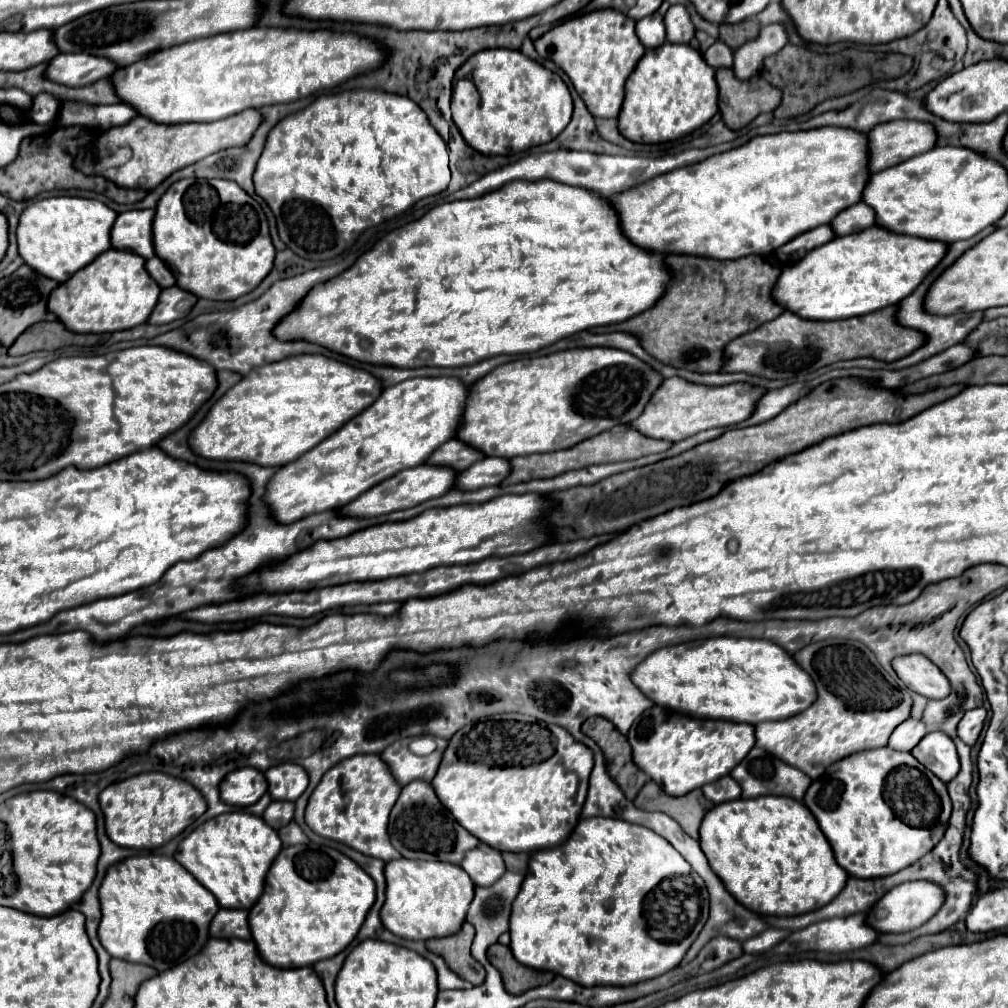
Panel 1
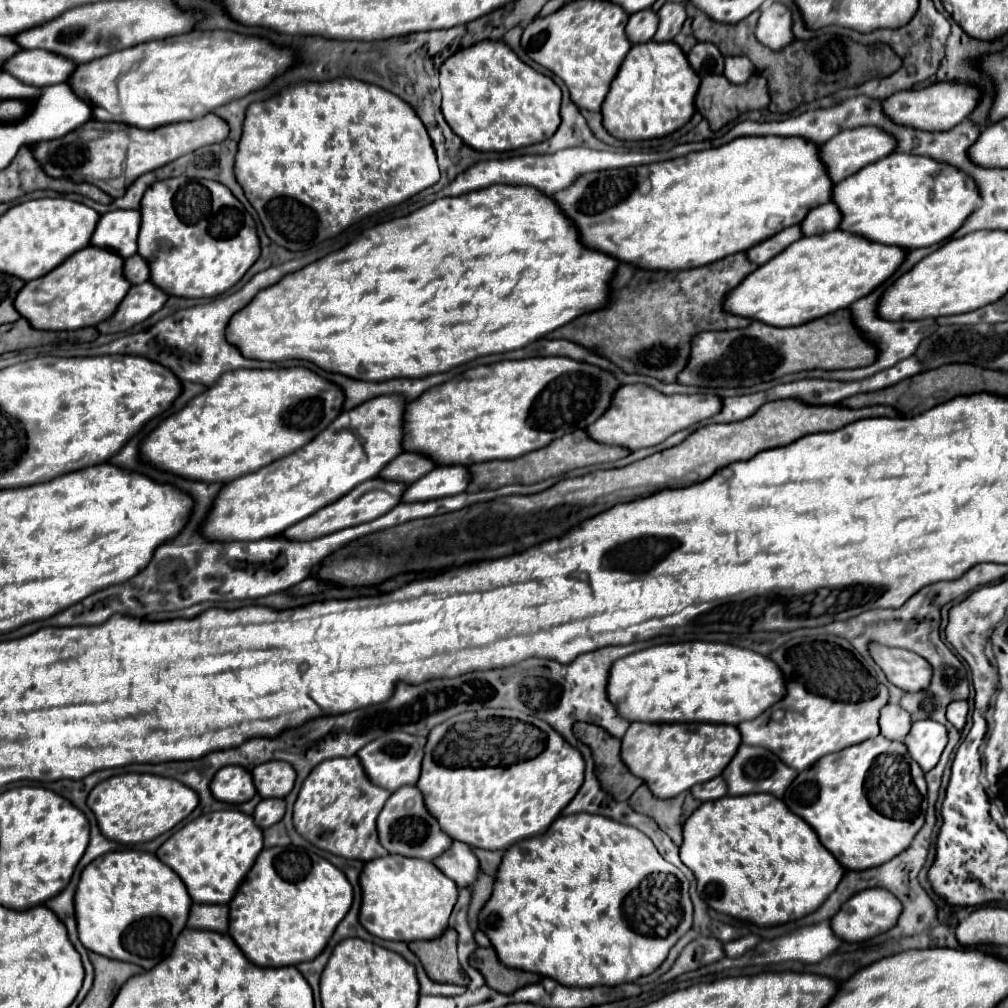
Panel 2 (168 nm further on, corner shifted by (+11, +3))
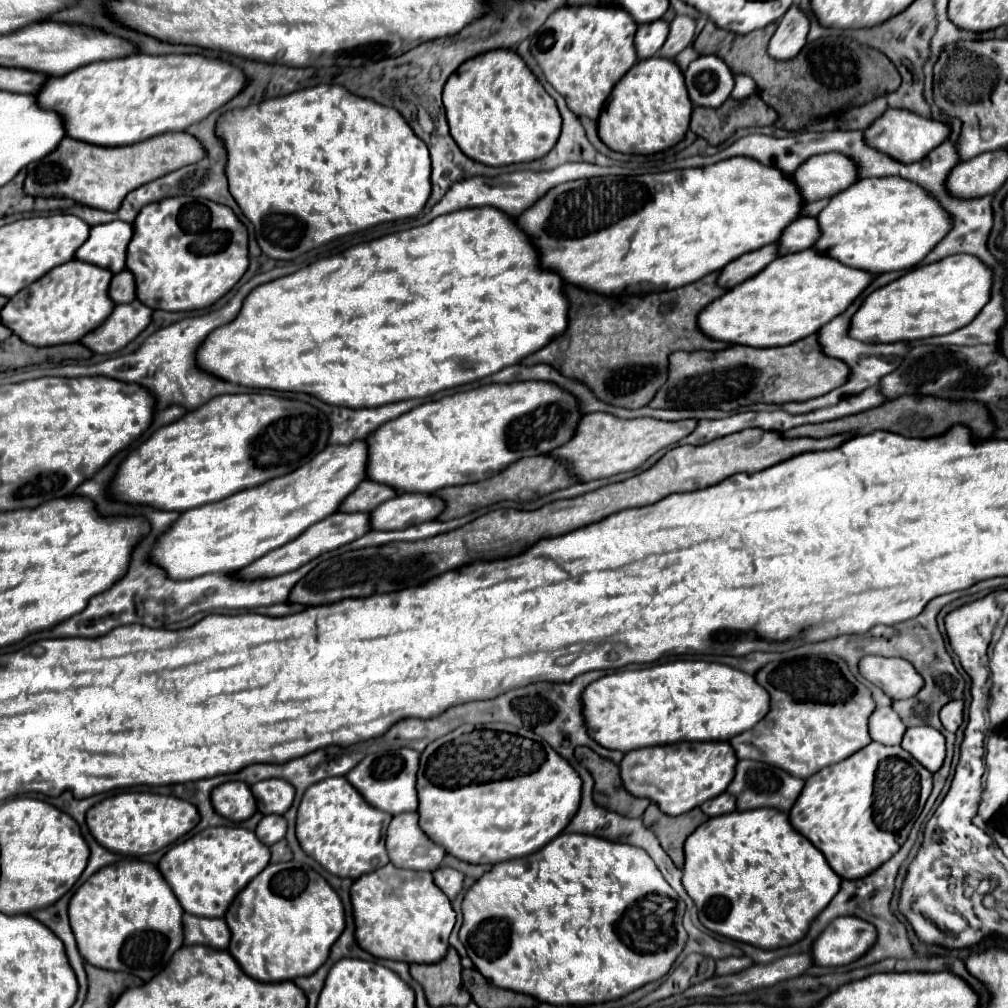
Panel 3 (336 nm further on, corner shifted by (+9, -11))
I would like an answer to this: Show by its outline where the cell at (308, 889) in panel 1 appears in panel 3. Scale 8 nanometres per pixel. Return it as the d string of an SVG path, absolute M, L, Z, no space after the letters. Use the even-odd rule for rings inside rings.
M296 861L268 865L226 911L232 939L228 951L246 975L262 983L312 975L344 931L344 907L338 893L310 867Z

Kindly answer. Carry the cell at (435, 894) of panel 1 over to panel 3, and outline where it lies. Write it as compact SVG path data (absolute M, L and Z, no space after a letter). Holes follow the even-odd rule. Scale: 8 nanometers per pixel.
M392 863L362 875L350 887L356 941L378 959L406 963L438 963L448 951L448 937L456 923L450 899L434 885L432 873L398 869Z

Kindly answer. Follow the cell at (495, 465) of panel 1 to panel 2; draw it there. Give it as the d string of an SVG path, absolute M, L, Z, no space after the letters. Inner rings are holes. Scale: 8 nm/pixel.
M444 465L430 471L426 477L414 481L402 501L426 501L426 499L440 499L446 495L458 495L466 491L470 483L470 471L462 465Z

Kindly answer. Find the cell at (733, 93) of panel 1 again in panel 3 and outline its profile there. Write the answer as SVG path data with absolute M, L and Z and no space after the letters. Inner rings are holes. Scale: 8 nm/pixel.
M756 93L748 99L736 101L728 99L718 109L694 107L690 131L698 137L706 139L710 145L720 145L726 141L736 129L752 127L752 125L772 125L778 119L776 111L768 107Z

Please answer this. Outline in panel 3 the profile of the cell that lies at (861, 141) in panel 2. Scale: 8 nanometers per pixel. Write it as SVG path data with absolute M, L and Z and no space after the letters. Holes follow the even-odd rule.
M822 153L804 161L792 175L804 203L834 197L858 181L856 163L842 153Z

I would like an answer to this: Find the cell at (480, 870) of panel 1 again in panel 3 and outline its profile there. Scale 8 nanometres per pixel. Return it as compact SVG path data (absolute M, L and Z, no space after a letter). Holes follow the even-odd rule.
M440 867L432 873L434 877L434 883L446 893L446 897L450 901L454 901L454 897L462 891L462 881L464 881L464 875L456 869L450 869L450 867Z

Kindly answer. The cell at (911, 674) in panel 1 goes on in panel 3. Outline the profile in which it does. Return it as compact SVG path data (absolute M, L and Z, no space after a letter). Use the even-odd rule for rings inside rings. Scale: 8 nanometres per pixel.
M866 655L858 663L858 671L872 685L880 687L890 699L914 697L924 685L916 669L900 657L888 659L888 657Z

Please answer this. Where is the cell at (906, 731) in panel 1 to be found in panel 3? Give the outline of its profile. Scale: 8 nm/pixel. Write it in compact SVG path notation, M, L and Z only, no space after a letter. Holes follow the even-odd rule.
M876 707L876 711L872 711L870 715L868 729L870 729L872 741L884 743L884 745L900 745L906 725L900 721L896 711L892 711L892 707Z

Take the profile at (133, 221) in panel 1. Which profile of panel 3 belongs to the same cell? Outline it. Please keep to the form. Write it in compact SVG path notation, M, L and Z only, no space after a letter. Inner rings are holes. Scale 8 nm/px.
M112 221L90 227L90 235L76 251L76 259L98 265L112 273L126 269L126 247L132 239L132 225L124 221Z

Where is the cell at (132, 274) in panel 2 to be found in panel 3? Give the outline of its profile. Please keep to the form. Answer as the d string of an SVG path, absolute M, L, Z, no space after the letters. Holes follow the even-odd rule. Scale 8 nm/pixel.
M124 269L120 273L116 273L112 277L110 289L108 289L110 299L118 305L118 303L132 303L136 299L136 283L134 283L134 275Z

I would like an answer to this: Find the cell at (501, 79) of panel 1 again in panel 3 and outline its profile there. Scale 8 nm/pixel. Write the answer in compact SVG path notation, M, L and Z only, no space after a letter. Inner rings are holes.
M494 49L462 63L444 85L444 109L450 125L450 135L458 147L474 161L500 167L524 163L544 157L560 137L560 113L554 99L540 85L522 57L512 49Z

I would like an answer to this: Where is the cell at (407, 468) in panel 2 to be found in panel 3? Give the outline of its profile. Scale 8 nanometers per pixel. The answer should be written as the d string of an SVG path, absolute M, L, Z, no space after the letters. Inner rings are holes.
M364 481L356 491L352 491L350 499L344 499L344 507L340 507L340 513L368 513L392 497L396 497L392 487Z

